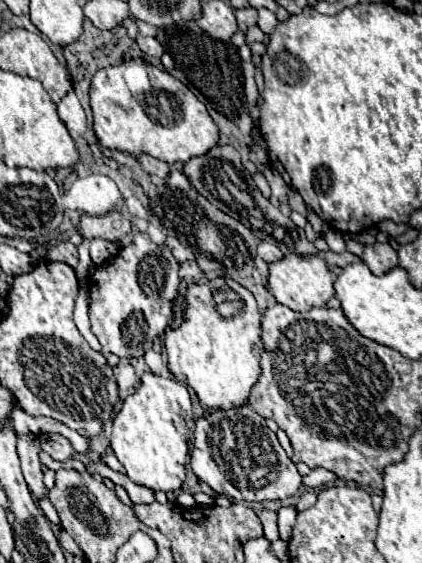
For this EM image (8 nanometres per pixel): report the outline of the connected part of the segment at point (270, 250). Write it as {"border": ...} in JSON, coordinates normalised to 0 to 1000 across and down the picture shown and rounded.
{"border":[[[621,428],[611,435],[611,453],[630,464],[630,467],[649,467],[649,464],[664,464],[668,460],[668,446],[649,435],[649,432],[635,432],[635,428]]]}

